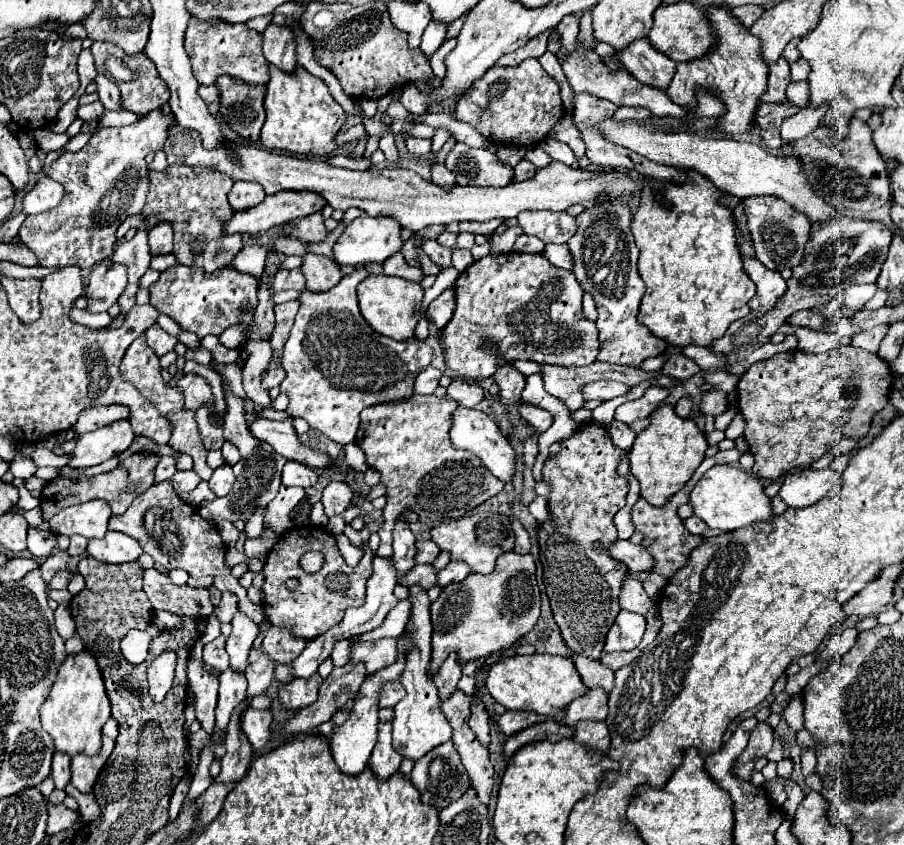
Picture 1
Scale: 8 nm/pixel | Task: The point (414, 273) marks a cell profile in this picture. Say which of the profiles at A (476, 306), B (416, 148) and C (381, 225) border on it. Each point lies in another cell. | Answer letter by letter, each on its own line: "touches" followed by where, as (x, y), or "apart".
A: apart
B: apart
C: touches (390, 256)

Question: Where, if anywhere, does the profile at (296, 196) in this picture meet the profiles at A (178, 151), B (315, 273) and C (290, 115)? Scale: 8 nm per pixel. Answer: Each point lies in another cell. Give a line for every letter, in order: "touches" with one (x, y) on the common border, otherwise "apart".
A: touches (301, 189)
B: apart
C: apart

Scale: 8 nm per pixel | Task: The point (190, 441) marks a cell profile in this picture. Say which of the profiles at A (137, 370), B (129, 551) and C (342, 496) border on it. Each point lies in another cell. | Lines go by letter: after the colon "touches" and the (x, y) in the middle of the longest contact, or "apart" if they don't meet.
A: touches (173, 411)
B: apart
C: apart

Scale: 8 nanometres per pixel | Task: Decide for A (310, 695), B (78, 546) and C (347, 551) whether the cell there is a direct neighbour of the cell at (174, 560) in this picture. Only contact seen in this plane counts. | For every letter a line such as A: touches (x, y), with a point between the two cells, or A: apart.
A: apart
B: apart
C: apart

